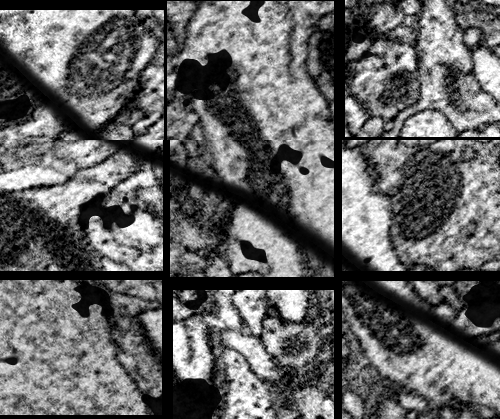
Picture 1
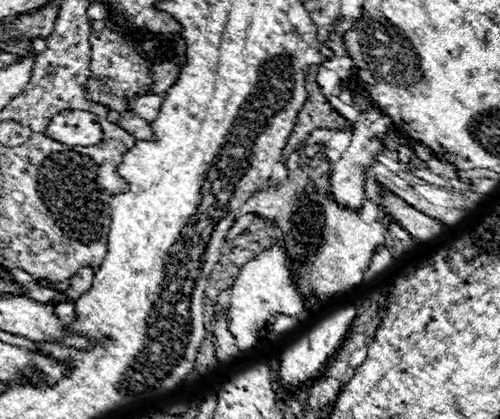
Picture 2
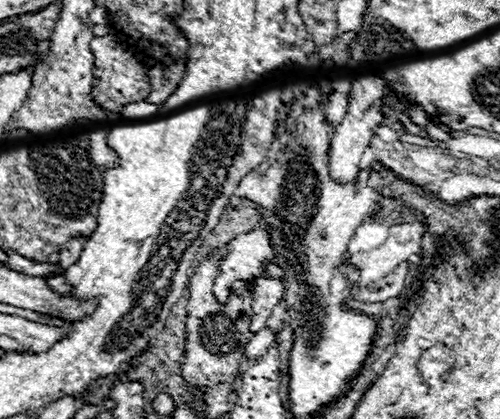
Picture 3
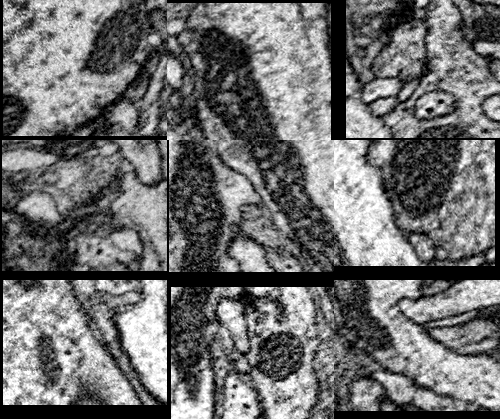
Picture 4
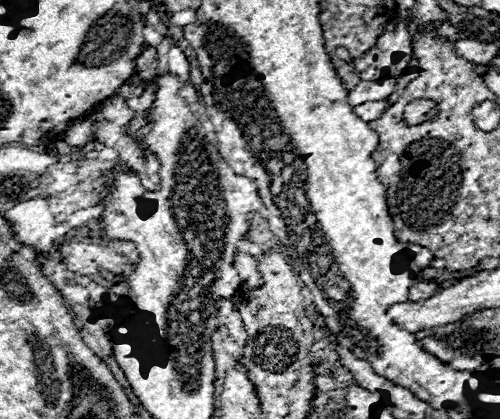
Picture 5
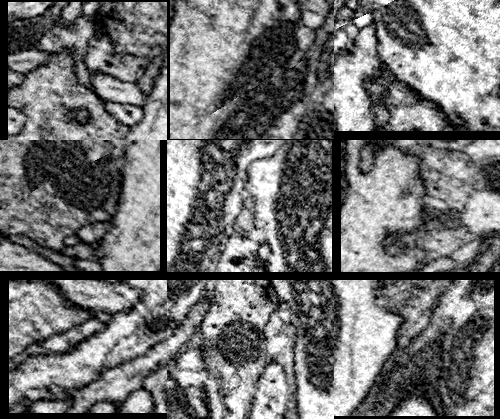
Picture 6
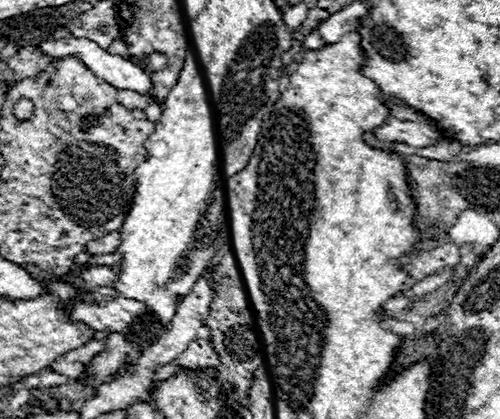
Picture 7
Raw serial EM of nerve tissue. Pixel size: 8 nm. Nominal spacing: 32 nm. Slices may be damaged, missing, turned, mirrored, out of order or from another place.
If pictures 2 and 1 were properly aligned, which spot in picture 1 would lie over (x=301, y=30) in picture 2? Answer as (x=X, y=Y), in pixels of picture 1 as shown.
(x=199, y=29)

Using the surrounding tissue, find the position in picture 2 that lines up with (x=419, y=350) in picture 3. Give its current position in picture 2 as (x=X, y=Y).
(x=400, y=336)

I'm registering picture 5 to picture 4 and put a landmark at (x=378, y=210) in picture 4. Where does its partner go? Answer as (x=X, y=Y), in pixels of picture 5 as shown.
(x=381, y=224)

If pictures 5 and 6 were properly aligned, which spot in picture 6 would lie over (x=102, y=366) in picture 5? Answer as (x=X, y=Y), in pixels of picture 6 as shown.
(x=402, y=355)

